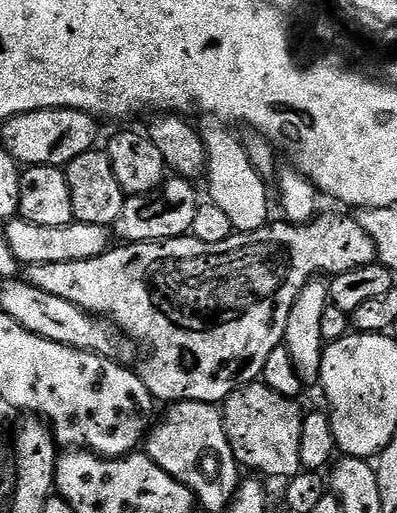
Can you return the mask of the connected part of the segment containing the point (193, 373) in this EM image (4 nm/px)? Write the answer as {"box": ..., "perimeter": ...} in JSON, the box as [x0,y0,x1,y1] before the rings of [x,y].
{"box":[23,214,377,404],"perimeter":[[[323,214],[304,224],[284,224],[285,226],[266,224],[262,230],[256,230],[254,234],[234,233],[232,238],[223,240],[219,244],[194,242],[192,237],[189,236],[167,238],[164,242],[117,244],[106,250],[105,253],[87,260],[67,260],[63,264],[25,266],[23,278],[30,286],[47,292],[51,296],[59,296],[59,300],[67,300],[71,304],[75,304],[80,310],[84,310],[86,314],[92,314],[106,323],[114,322],[145,353],[141,358],[141,363],[135,366],[135,370],[136,373],[141,375],[143,384],[149,389],[150,394],[158,403],[172,404],[193,401],[221,404],[224,403],[225,397],[231,392],[235,392],[241,386],[258,381],[261,378],[267,356],[271,356],[271,352],[275,347],[282,345],[287,316],[299,296],[299,292],[307,283],[314,281],[318,276],[332,276],[343,272],[351,272],[355,268],[374,265],[377,257],[376,248],[356,219],[351,216],[344,218],[341,214]]]}

